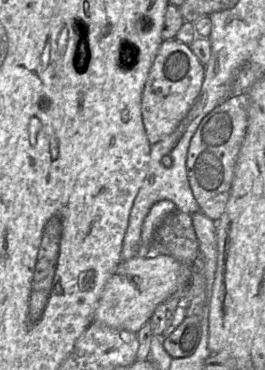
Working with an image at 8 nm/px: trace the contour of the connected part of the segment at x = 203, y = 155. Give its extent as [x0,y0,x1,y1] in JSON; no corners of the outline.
[186,93,249,221]

